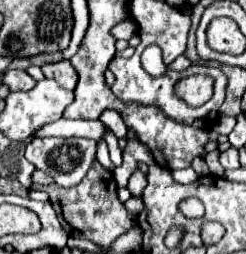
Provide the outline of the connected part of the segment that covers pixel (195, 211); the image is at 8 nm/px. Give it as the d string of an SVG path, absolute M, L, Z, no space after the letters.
M198 198L183 200L179 209L187 218L201 218L205 213L204 205Z

